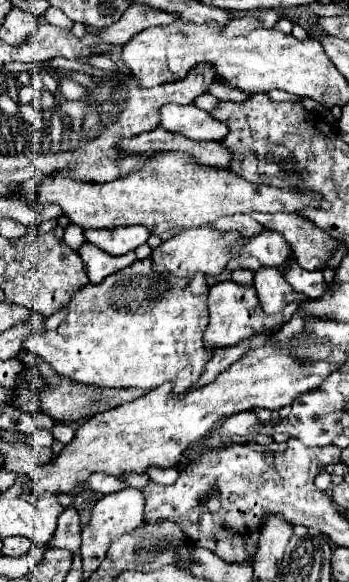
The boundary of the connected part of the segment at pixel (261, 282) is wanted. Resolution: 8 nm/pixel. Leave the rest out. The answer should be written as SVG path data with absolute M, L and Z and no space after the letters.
M260 267L254 275L254 289L258 291L262 309L268 315L282 311L288 303L306 301L306 297L298 295L276 267Z

